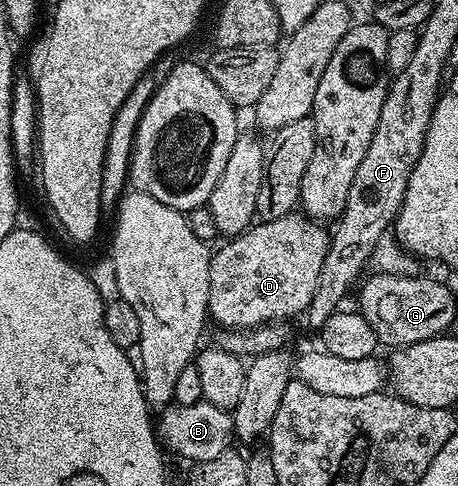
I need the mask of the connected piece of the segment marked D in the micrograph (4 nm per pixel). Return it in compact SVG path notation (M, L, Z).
M297 211L289 212L284 218L276 218L275 220L264 220L255 223L246 229L239 236L227 239L226 245L222 249L215 251L210 257L210 310L209 319L219 324L222 330L253 330L259 328L262 324L272 324L275 322L289 321L289 316L300 317L307 311L313 296L316 294L318 283L320 282L321 263L324 262L325 254L329 250L331 233L322 229L325 228L321 223L315 222L305 214L299 214Z

